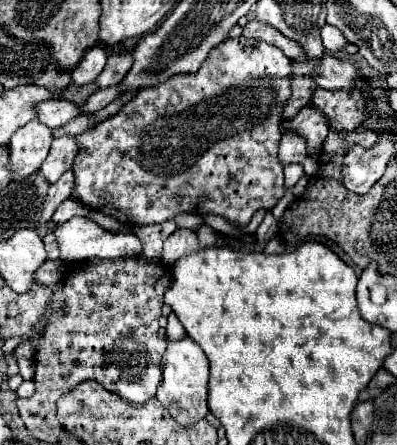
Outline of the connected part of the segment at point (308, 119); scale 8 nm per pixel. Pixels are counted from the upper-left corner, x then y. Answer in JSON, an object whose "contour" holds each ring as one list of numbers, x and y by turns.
{"contour":[[316,106,302,108,294,118,282,122,282,126,284,128,292,128,294,132,298,132,300,136,306,138,306,142,308,142,308,154,312,154,314,150,318,150,322,146,322,140,328,134,326,116]]}

